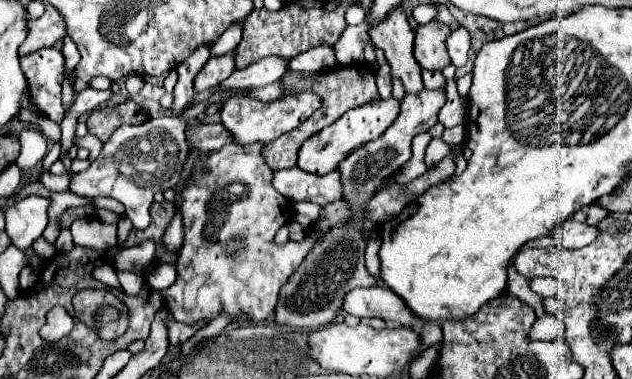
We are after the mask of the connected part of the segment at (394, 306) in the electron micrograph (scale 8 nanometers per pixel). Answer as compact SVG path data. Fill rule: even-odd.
M386 286L356 288L344 296L344 312L354 316L376 316L386 322L400 322L402 326L412 326L416 332L422 330L424 320L416 318L404 306L404 300L398 294L392 294Z

